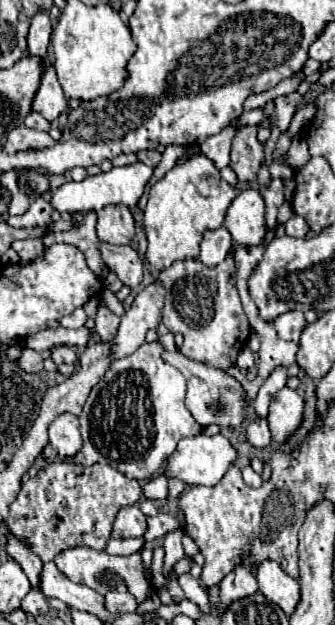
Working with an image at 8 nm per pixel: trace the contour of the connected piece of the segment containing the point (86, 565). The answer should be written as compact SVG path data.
M69 548L69 550L59 552L53 562L71 582L99 590L99 594L105 594L109 590L131 592L137 598L137 602L143 602L153 592L153 588L145 576L139 552L135 552L131 556L111 556L107 552L97 552L91 548Z

